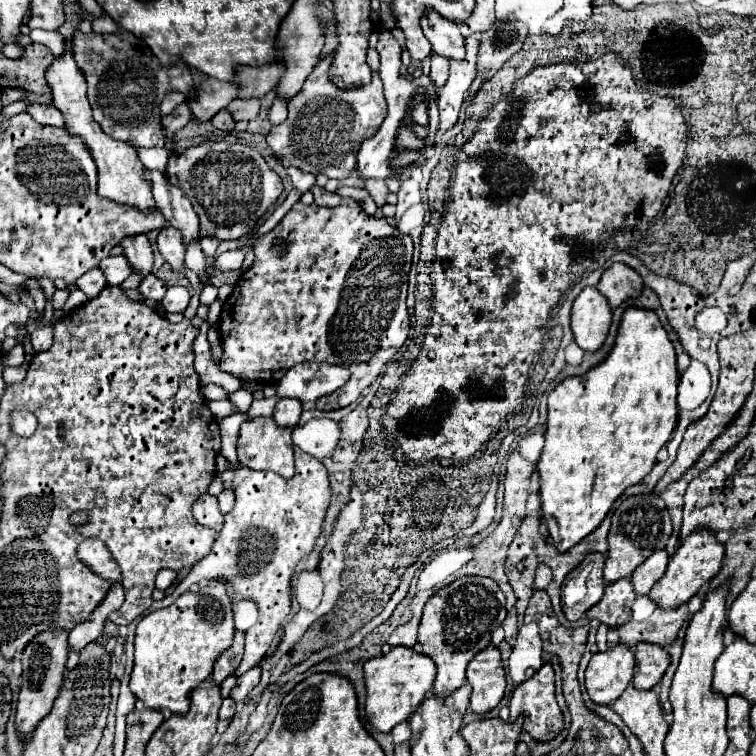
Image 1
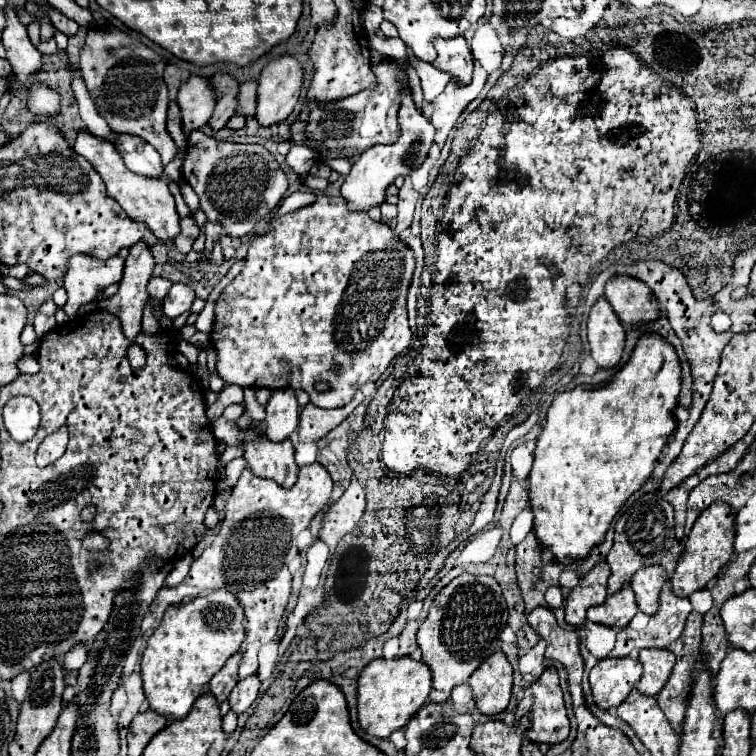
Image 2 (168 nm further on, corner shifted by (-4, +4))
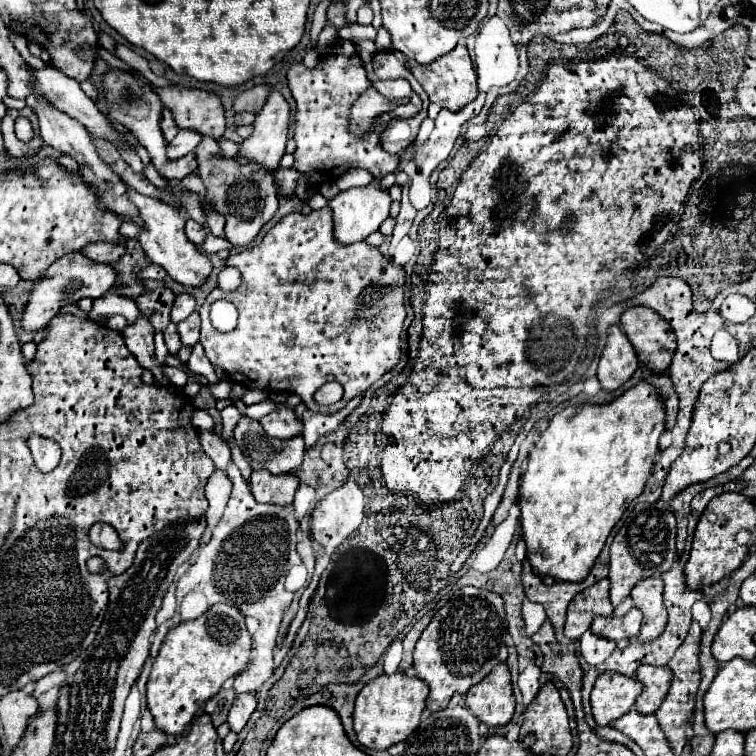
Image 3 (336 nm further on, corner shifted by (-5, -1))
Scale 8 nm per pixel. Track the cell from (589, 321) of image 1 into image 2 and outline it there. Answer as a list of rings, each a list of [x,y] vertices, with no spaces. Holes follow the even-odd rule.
[[[600,298],[588,318],[590,354],[600,368],[614,368],[624,352],[626,328],[620,324],[606,298]]]

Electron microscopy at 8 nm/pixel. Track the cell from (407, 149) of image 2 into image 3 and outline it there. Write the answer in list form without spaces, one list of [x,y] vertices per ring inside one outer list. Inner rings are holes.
[[[373,177],[369,185],[363,187],[351,187],[347,191],[341,191],[333,199],[323,199],[321,195],[313,195],[309,203],[327,203],[333,209],[333,221],[335,221],[335,237],[341,243],[355,243],[365,239],[369,233],[377,231],[379,225],[389,217],[389,207],[391,207],[391,195],[389,189],[381,187],[381,179]]]

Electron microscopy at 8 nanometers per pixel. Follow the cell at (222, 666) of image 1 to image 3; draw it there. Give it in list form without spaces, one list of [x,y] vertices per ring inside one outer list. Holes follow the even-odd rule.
[[[229,679],[229,681],[225,683],[225,687],[221,689],[221,693],[217,693],[217,697],[211,697],[211,699],[207,701],[205,711],[211,715],[215,727],[219,727],[221,723],[225,723],[227,713],[229,713],[229,707],[233,705],[233,699],[235,699],[233,679]]]

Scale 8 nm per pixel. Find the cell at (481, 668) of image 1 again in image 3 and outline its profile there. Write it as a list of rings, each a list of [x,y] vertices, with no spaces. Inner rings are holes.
[[[507,663],[497,665],[485,681],[479,681],[465,695],[467,707],[487,727],[499,727],[511,721],[515,711],[515,697],[511,691],[511,673]]]

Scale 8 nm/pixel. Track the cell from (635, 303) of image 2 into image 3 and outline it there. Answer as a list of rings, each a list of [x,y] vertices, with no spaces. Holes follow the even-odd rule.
[[[643,305],[629,307],[621,313],[621,329],[633,343],[639,359],[653,371],[665,371],[669,367],[677,343],[669,323],[659,313]]]

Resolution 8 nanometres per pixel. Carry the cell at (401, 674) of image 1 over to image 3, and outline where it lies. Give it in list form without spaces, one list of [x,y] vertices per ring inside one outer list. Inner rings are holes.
[[[405,673],[395,675],[379,675],[363,685],[355,701],[355,733],[363,747],[369,749],[389,749],[391,745],[407,739],[417,727],[421,713],[425,709],[425,701],[429,695],[429,687],[419,677],[409,677]]]

